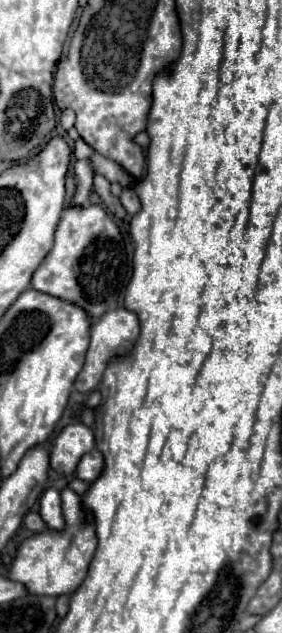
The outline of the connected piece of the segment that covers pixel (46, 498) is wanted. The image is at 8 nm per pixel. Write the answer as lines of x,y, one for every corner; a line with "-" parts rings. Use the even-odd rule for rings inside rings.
47,488
47,490
41,494
39,514
41,514
41,518
47,522
47,528
55,528
55,530
61,530
61,528
63,528
65,522
63,522
63,514
61,514
59,490

